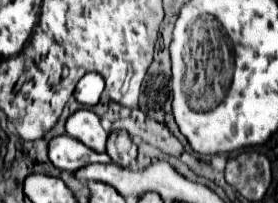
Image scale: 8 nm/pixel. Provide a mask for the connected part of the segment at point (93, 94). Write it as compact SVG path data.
M87 73L75 89L75 99L85 105L85 107L93 107L99 103L99 97L103 93L103 77L99 73Z

